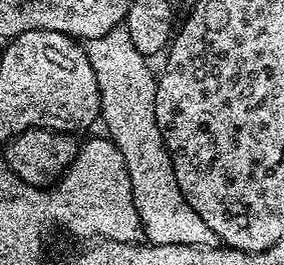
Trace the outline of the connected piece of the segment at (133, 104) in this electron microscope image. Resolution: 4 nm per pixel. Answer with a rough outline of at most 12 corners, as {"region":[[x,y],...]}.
{"region":[[115,26],[91,39],[100,118],[149,243],[210,246],[178,188],[149,59]]}

